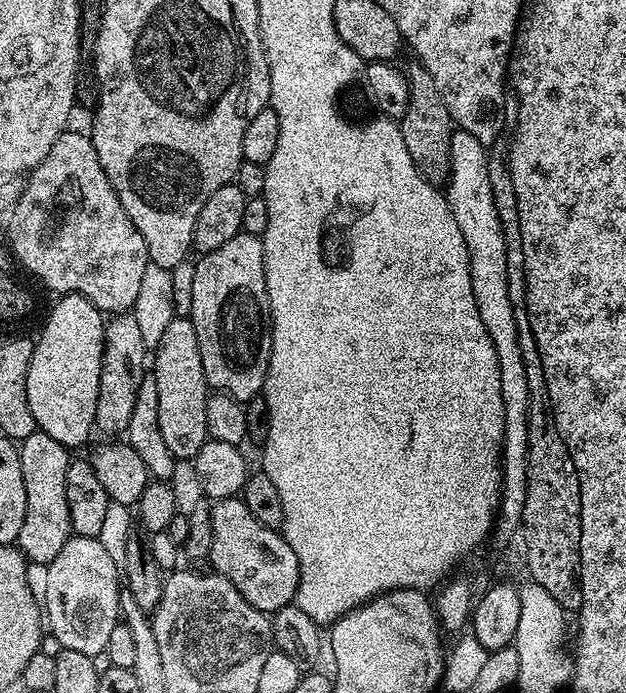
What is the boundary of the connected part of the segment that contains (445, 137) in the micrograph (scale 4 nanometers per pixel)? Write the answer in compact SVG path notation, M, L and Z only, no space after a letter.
M413 62L406 68L408 78L408 105L406 114L398 121L402 142L406 142L406 150L410 150L410 158L414 158L414 166L430 183L443 185L448 179L448 159L450 158L450 138L454 125L450 118L450 110L446 102L442 102L442 94L438 94L438 85L425 70L423 64Z

